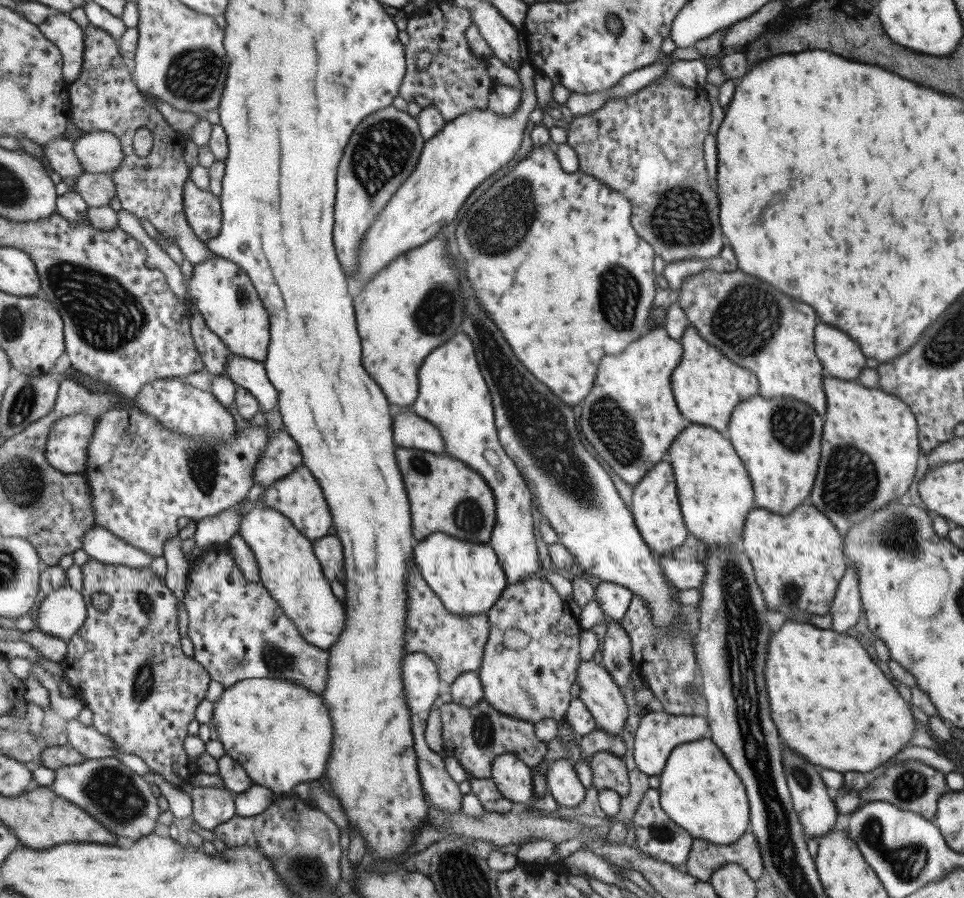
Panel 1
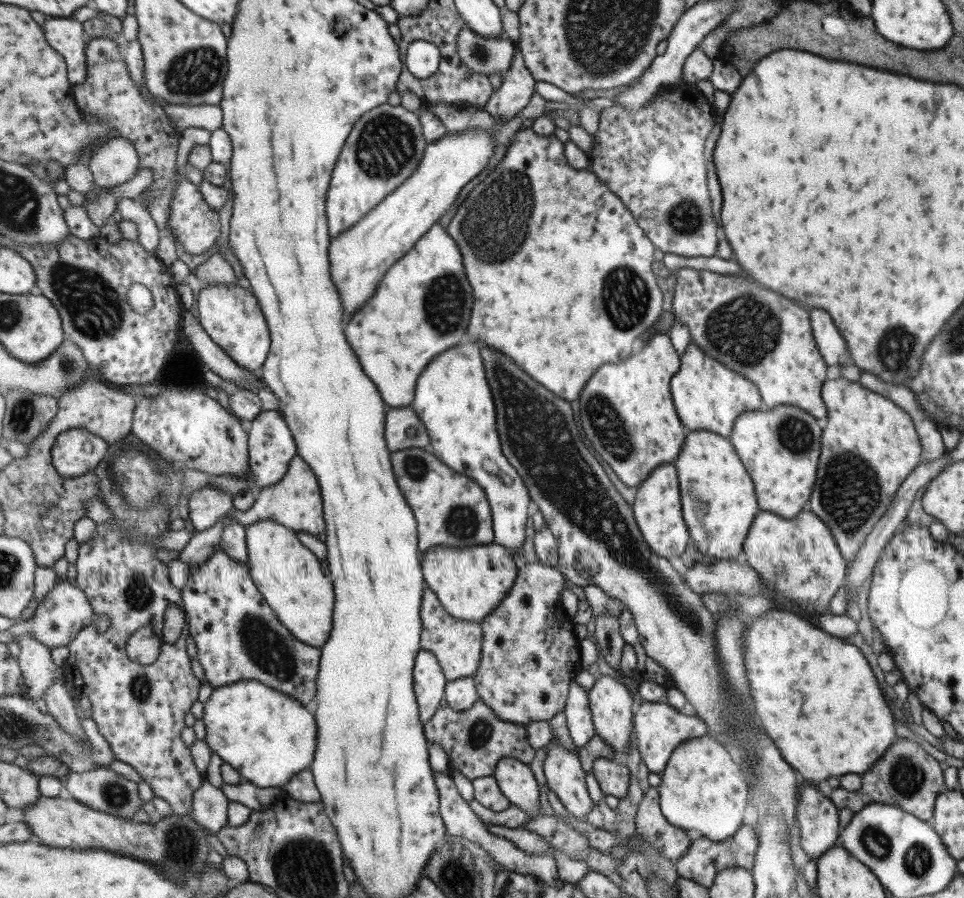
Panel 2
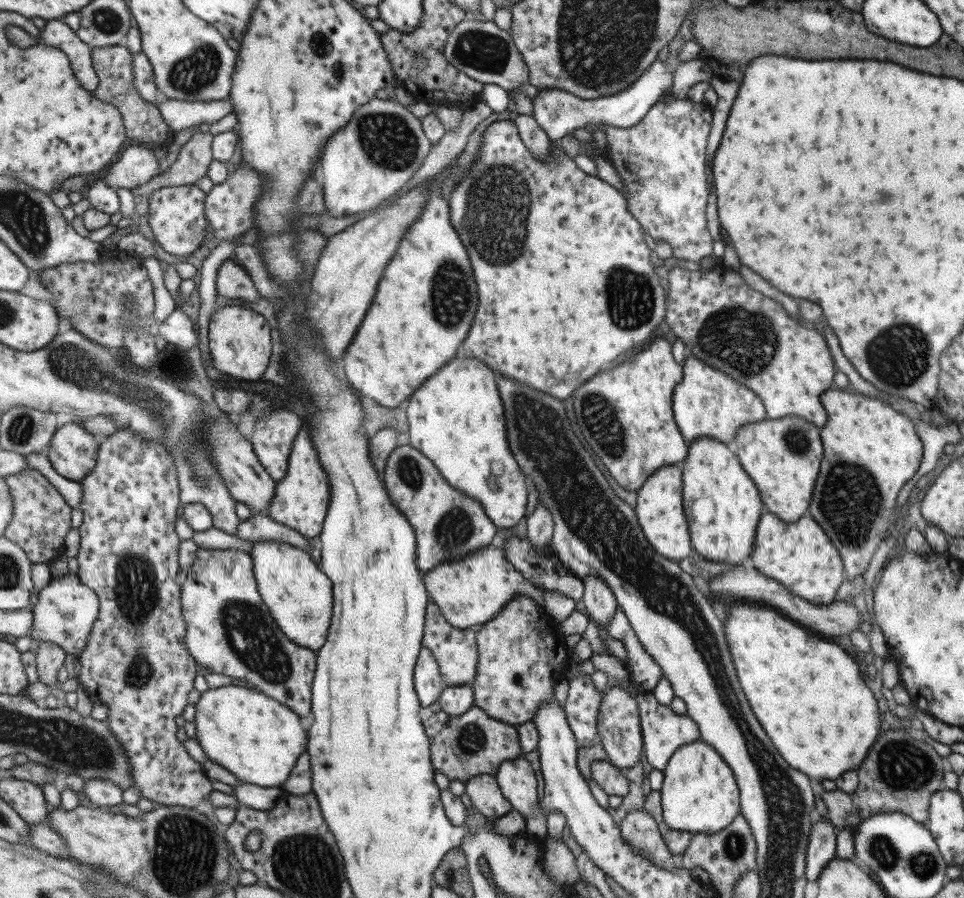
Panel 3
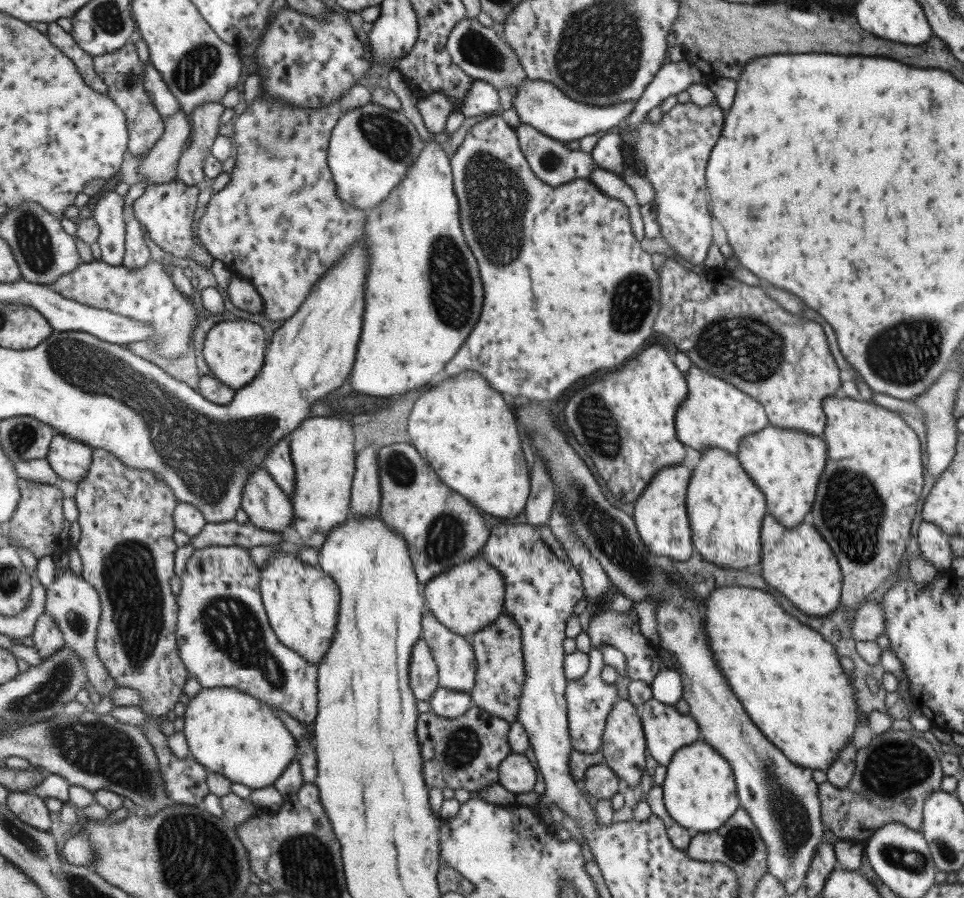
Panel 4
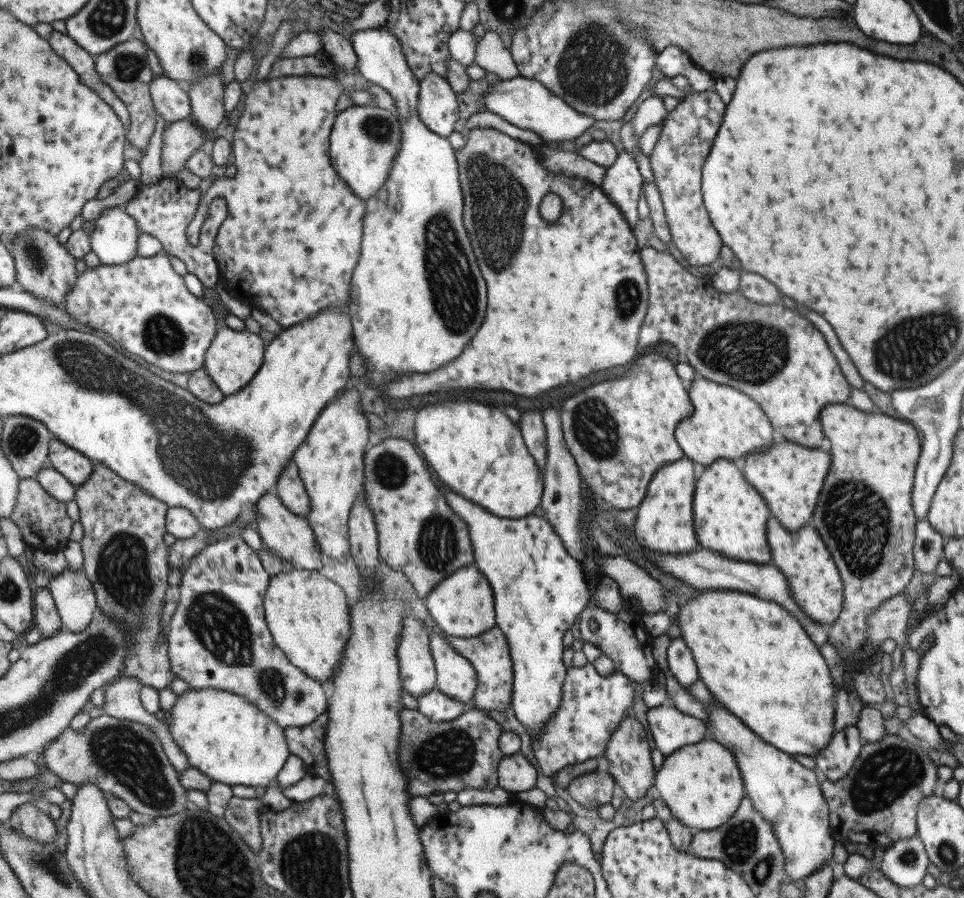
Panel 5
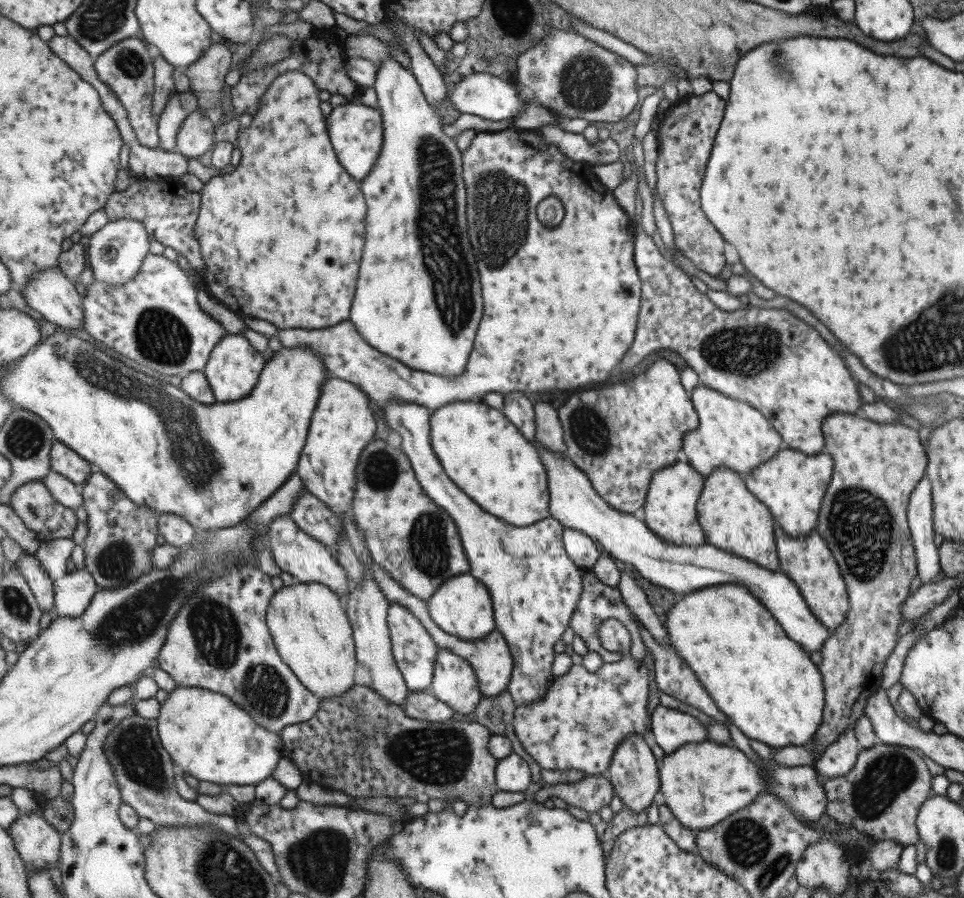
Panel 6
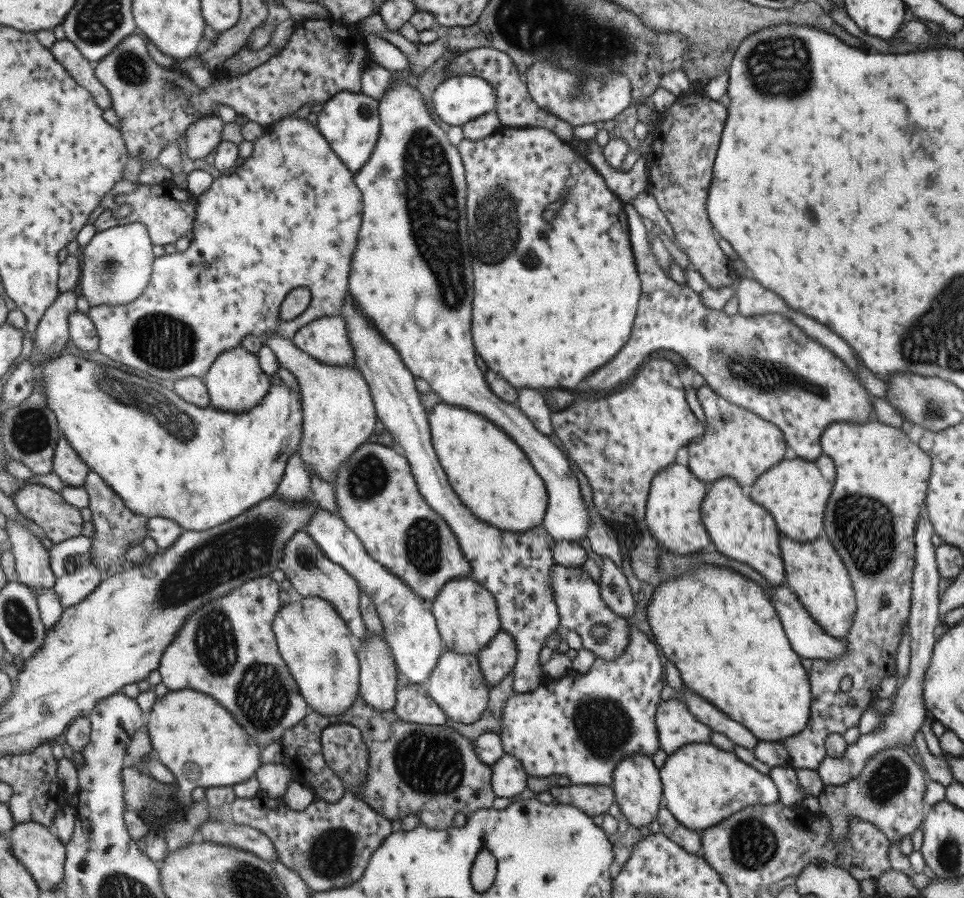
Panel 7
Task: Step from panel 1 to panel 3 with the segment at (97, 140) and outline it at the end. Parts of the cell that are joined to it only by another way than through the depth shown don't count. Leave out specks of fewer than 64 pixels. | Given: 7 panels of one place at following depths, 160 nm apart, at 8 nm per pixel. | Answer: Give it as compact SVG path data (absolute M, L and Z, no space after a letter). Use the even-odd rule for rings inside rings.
M135 144L123 149L118 161L105 170L105 182L110 187L137 188L159 176L161 165L162 159L155 151Z

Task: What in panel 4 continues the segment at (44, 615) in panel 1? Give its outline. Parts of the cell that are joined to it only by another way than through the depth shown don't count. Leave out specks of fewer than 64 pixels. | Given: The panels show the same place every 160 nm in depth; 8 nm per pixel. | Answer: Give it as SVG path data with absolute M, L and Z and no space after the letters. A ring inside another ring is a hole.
M60 570L55 582L47 587L46 611L57 621L66 640L66 646L80 654L88 668L88 680L101 696L96 705L86 705L86 710L108 714L115 710L115 700L111 692L118 687L117 681L109 674L107 667L98 655L98 626L102 617L102 602L99 591L78 572Z

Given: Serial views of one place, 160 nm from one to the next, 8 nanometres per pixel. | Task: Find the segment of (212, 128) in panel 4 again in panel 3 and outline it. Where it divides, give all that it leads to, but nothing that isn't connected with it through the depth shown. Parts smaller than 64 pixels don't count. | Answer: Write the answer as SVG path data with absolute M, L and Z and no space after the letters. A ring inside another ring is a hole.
M197 131L183 146L177 160L162 174L153 177L147 184L133 188L135 196L147 199L163 187L195 185L198 180L208 176L208 170L214 161L214 135L209 131Z

